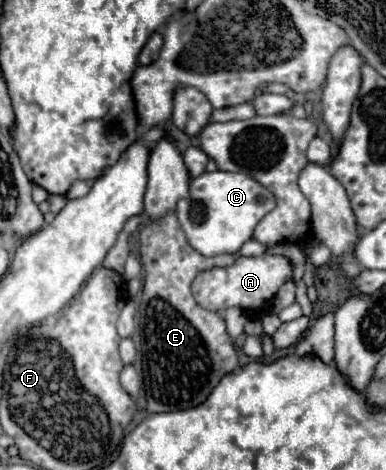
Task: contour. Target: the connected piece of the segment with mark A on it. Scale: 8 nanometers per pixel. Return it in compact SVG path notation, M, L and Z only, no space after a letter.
M261 254L257 258L239 256L233 266L199 272L191 284L191 290L197 304L213 312L223 312L225 308L231 308L231 306L239 306L245 312L257 312L257 310L265 312L269 310L277 290L291 278L293 278L291 260L281 254Z

